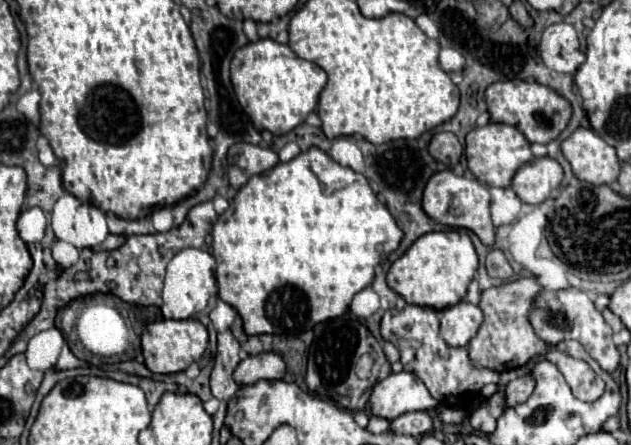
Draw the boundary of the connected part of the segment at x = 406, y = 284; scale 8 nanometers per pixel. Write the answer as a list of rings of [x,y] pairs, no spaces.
[[[465,229],[459,231],[433,231],[415,241],[403,257],[399,257],[389,273],[387,285],[399,293],[407,303],[431,309],[447,309],[457,305],[465,295],[479,267],[475,247]]]

